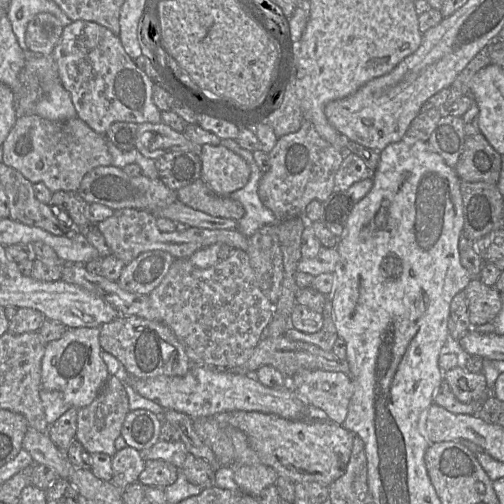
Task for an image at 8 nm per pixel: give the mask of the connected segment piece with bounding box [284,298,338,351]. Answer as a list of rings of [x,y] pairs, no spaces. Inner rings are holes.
[[[327,298],[325,302],[322,316],[322,328],[318,332],[313,334],[304,333],[290,326],[284,335],[292,340],[314,344],[322,350],[332,351],[338,334],[334,323],[334,314],[330,298]]]

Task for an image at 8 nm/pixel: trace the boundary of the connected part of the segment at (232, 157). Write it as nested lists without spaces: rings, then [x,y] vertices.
[[[202,145],[200,158],[201,179],[218,195],[229,195],[249,181],[251,170],[248,163],[223,145]]]

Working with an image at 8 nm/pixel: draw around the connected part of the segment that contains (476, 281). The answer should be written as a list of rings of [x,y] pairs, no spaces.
[[[472,278],[464,290],[472,327],[492,322],[502,308],[501,293],[485,285],[480,278]]]

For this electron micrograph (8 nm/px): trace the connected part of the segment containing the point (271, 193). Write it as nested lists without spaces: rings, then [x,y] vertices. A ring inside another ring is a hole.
[[[304,120],[300,129],[278,138],[268,153],[270,170],[263,173],[258,187],[261,202],[269,208],[278,223],[293,217],[303,217],[312,200],[324,202],[335,190],[334,178],[343,159],[344,151],[324,140],[313,124]]]

